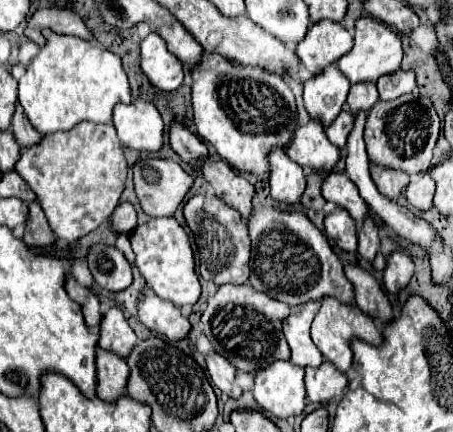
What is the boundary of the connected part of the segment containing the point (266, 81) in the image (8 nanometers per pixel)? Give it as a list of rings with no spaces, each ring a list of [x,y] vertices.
[[[203,51],[201,61],[191,67],[193,77],[193,121],[197,125],[197,133],[215,147],[221,159],[225,159],[233,169],[243,173],[255,173],[261,175],[267,169],[267,153],[269,149],[277,145],[287,145],[289,139],[295,133],[297,125],[297,109],[295,109],[295,97],[289,85],[277,75],[269,73],[261,67],[243,67],[239,63],[231,65],[219,65],[225,57],[217,53]]]

